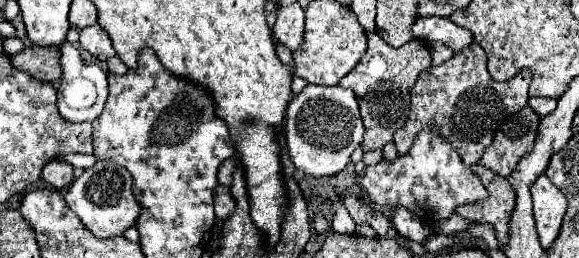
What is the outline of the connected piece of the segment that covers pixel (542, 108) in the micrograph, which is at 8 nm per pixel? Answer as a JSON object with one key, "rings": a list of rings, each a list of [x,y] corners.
{"rings":[[[530,99],[530,107],[540,115],[546,117],[548,113],[552,113],[556,109],[556,99]]]}

